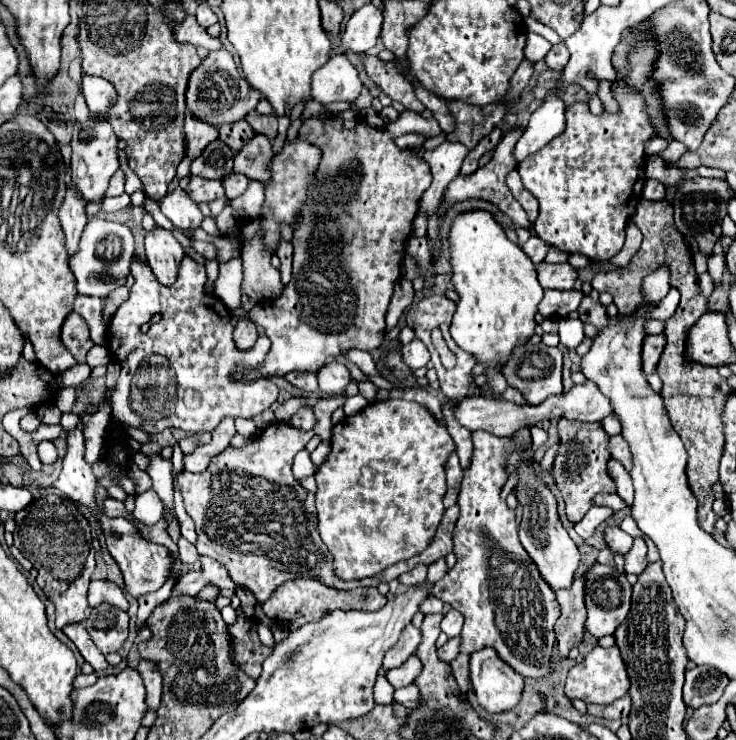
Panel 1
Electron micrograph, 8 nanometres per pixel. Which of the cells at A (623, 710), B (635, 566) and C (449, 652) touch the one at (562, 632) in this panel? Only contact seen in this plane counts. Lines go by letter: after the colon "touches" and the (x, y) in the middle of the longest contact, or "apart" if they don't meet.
A: apart
B: apart
C: apart

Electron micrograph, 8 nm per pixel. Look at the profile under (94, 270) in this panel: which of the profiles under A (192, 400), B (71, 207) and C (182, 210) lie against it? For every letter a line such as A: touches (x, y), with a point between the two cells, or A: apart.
A: touches (129, 264)
B: touches (79, 239)
C: apart

